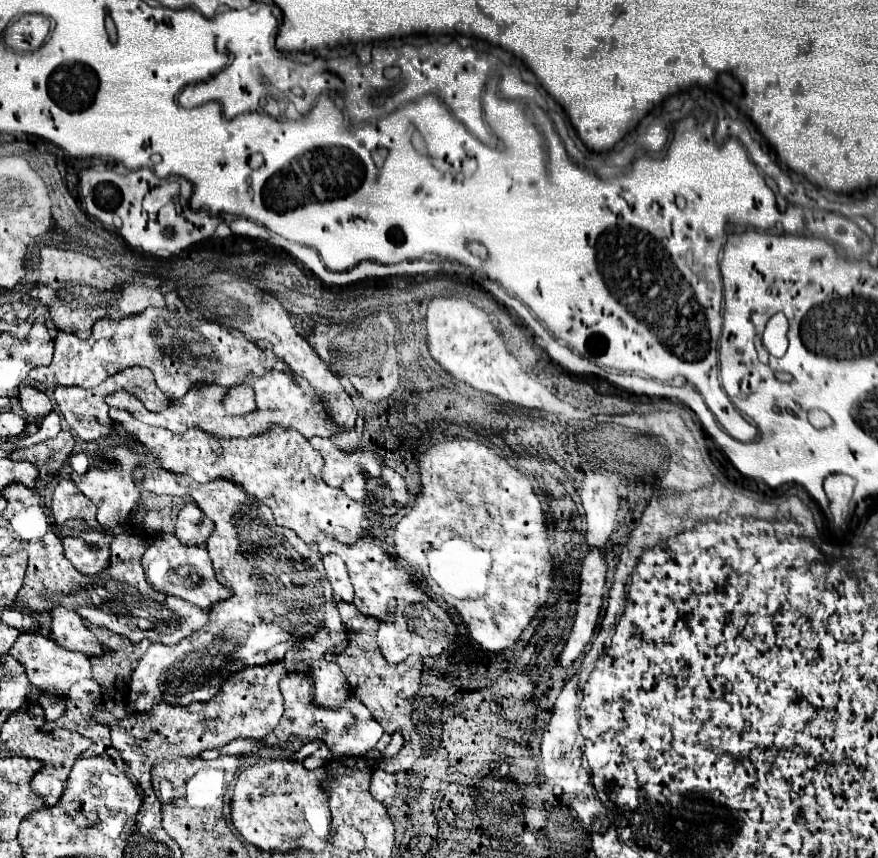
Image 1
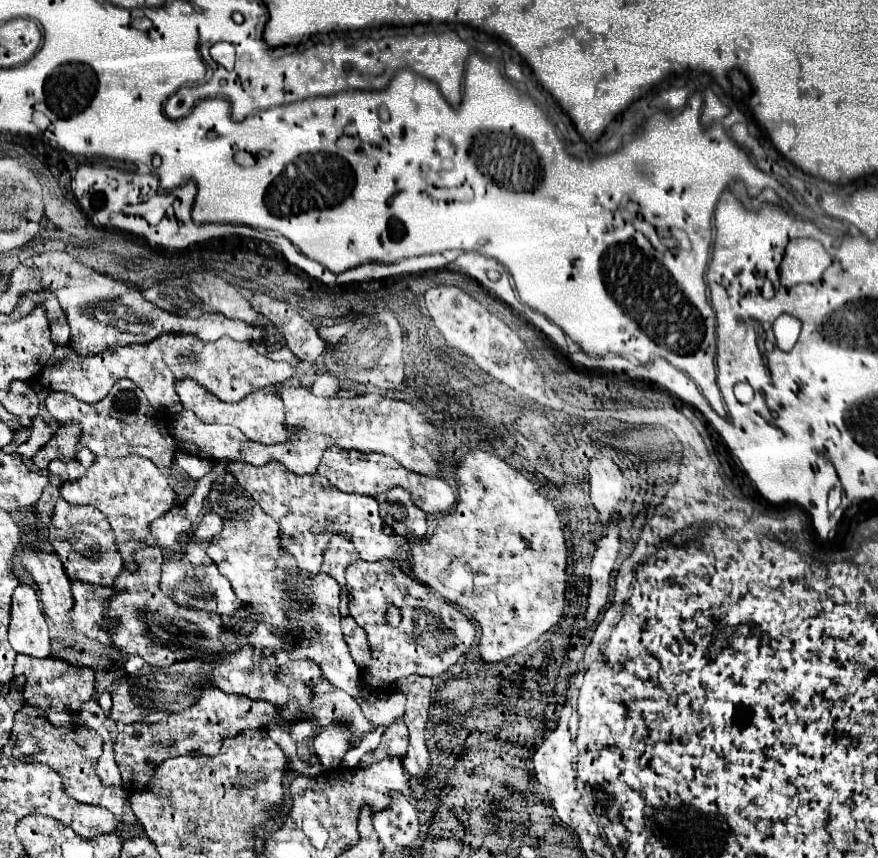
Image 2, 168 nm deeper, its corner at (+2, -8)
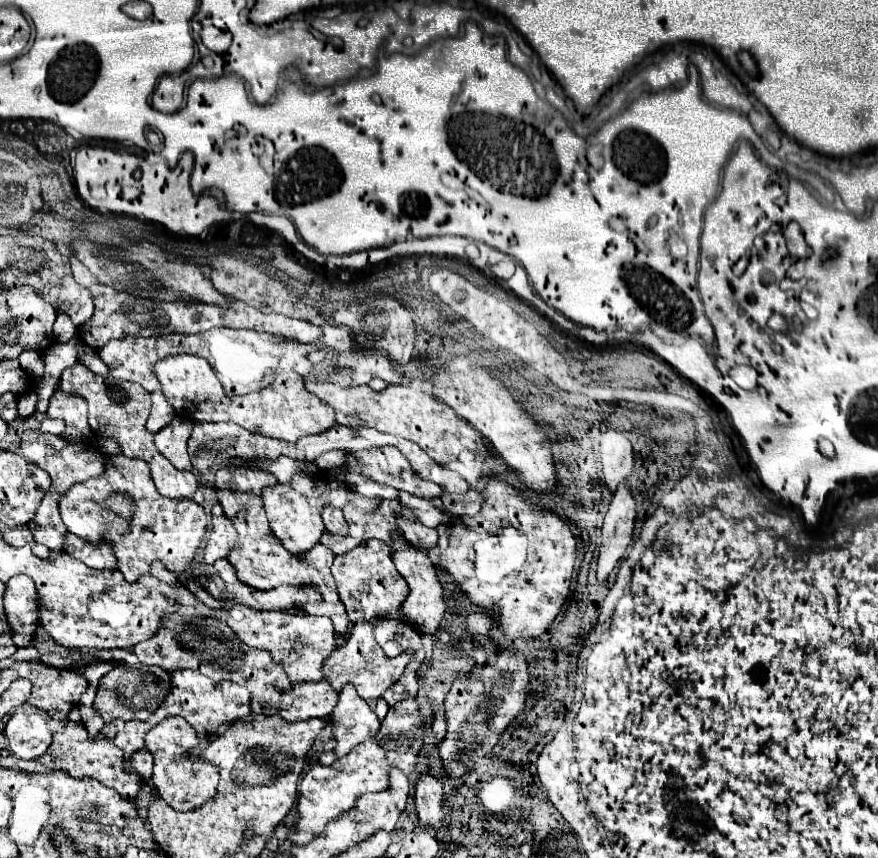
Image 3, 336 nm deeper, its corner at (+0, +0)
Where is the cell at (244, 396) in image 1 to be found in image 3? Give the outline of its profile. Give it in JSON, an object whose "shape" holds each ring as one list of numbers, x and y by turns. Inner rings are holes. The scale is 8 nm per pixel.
{"shape":[[190,354,168,356,154,366,154,372,162,382,164,396,170,400,176,412,192,420,234,422,254,434,262,434,286,442,296,442,306,434,318,434,334,426,334,410,328,404,324,404,318,396,306,392,304,378,294,372,286,372,284,382,270,384,260,392,246,396,242,400,228,398,216,374,212,372,212,368,208,368,208,362,198,356,190,356]]}

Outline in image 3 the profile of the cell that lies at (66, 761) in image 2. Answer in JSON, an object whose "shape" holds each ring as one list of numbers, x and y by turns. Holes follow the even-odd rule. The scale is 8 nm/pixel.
{"shape":[[54,722,50,724,52,728,52,744,50,748,34,760,24,762,24,770,28,772,50,772,50,770,64,770,68,774,72,774,74,778,98,778,98,782,102,782,104,786,114,786,116,784,116,792,120,792,120,796,125,799,135,799,140,790,140,784,136,778,126,776,122,770,122,750,118,750,118,746,106,738,104,734,98,734,96,738,88,736,86,724,84,722]]}

